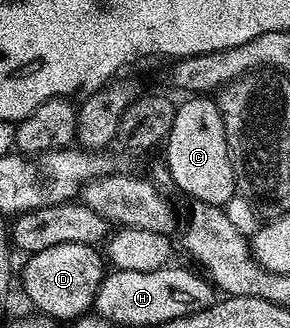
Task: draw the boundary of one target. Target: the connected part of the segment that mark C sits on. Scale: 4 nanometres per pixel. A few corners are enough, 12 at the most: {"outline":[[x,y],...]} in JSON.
{"outline":[[217,99],[176,107],[164,145],[175,186],[224,206],[236,195]]}

